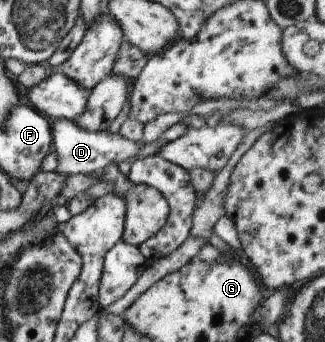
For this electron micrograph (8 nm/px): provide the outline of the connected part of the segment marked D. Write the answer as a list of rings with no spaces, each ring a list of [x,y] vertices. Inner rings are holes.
[[[56,118],[50,120],[51,135],[52,135],[52,151],[56,150],[58,156],[58,166],[56,172],[58,174],[89,174],[98,172],[108,165],[120,164],[124,160],[143,159],[148,156],[158,154],[158,150],[163,144],[160,139],[154,142],[132,142],[126,140],[119,134],[110,134],[108,131],[88,132],[82,130],[76,123],[68,118]]]

